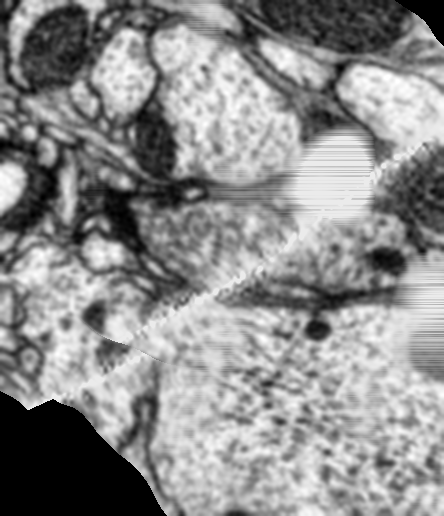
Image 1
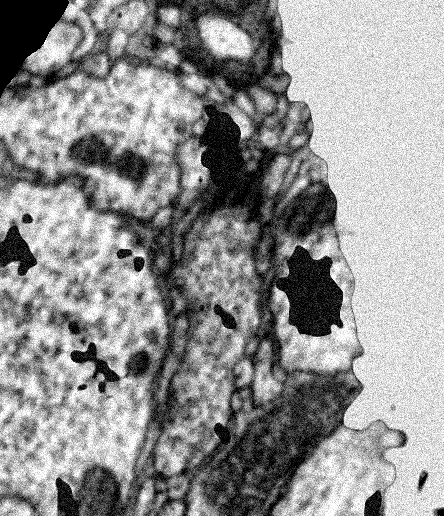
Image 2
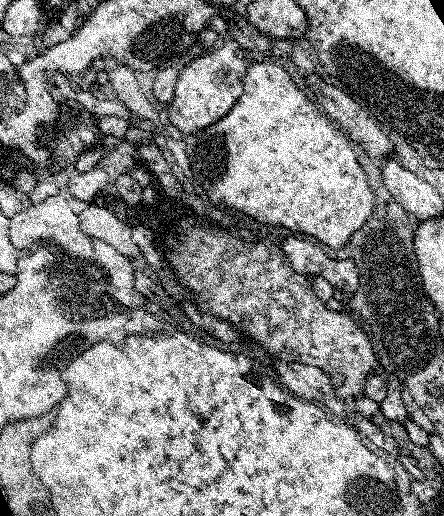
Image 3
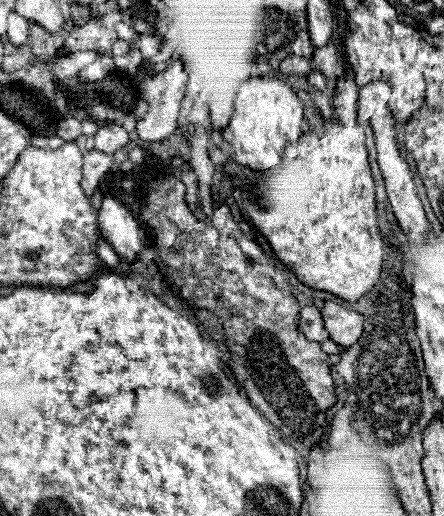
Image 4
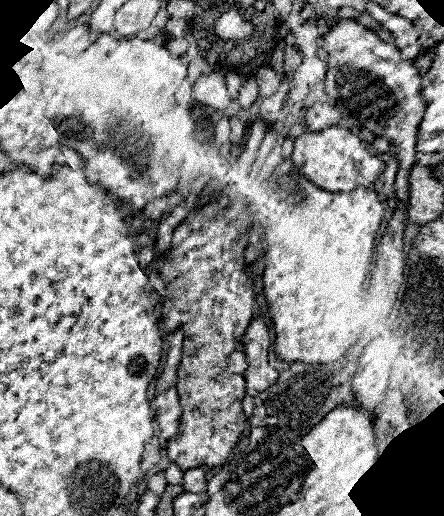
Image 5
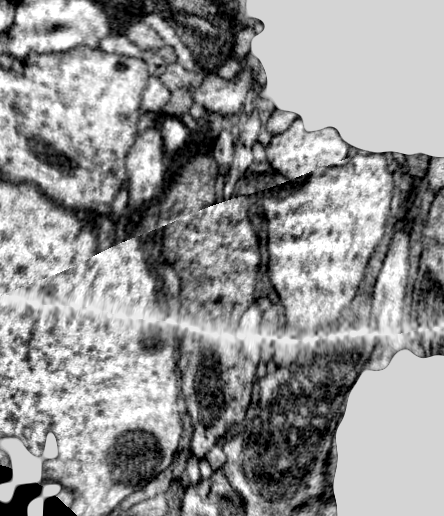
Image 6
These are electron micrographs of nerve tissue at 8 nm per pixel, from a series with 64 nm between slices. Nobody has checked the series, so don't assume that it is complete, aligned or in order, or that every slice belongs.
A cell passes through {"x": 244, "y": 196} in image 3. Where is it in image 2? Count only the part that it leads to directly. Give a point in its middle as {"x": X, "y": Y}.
{"x": 339, "y": 272}

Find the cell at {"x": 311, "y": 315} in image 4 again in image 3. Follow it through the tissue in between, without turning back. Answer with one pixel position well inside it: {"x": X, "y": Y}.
{"x": 324, "y": 290}

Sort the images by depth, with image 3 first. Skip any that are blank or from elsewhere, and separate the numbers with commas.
3, 5, 2, 1, 6, 4

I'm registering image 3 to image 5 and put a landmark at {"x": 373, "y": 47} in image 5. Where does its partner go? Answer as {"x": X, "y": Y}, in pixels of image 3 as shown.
{"x": 120, "y": 9}

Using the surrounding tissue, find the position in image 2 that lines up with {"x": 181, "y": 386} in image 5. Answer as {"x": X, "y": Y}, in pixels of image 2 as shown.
{"x": 179, "y": 382}

